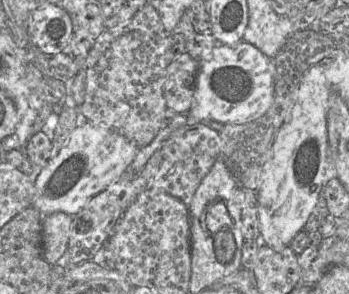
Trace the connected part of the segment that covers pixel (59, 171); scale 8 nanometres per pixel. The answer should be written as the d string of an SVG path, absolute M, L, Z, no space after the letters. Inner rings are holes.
M90 121L82 126L77 126L67 144L34 176L35 194L32 206L38 209L42 215L55 212L76 215L93 196L102 192L131 168L138 149L139 147L125 136L105 126Z

